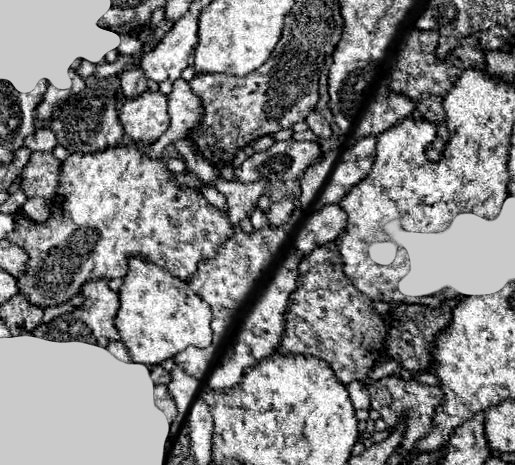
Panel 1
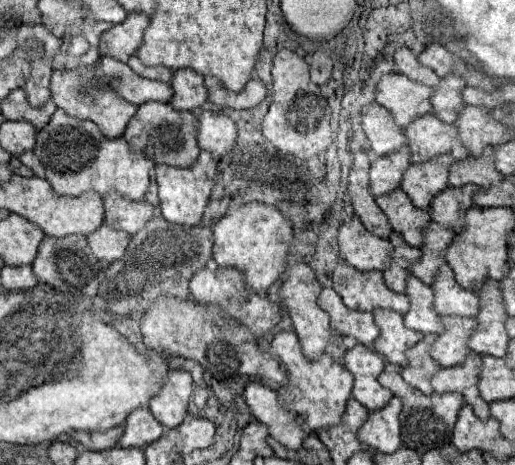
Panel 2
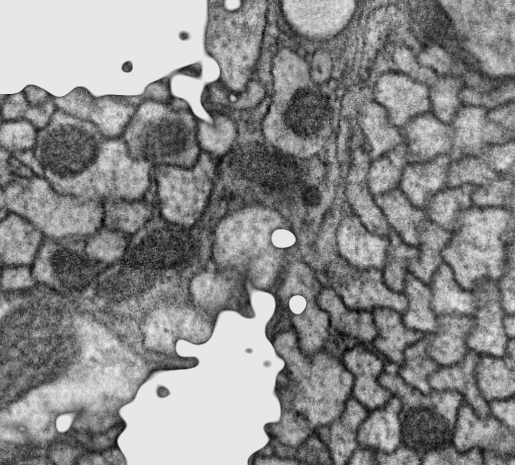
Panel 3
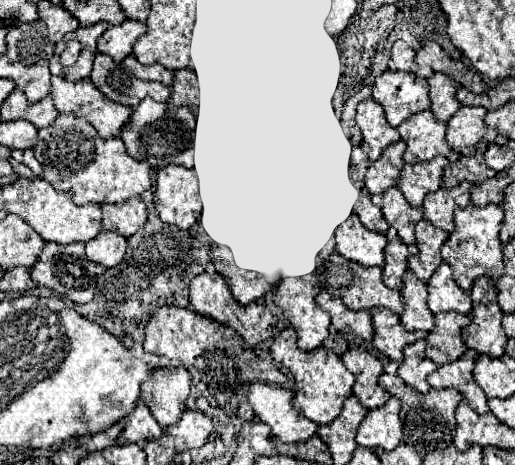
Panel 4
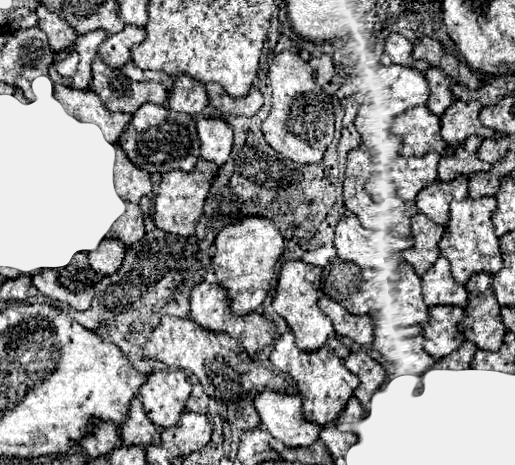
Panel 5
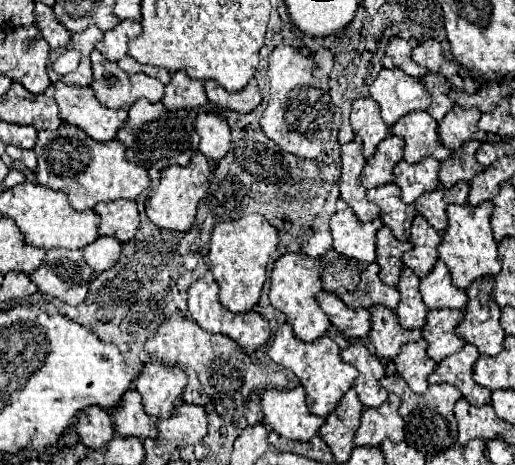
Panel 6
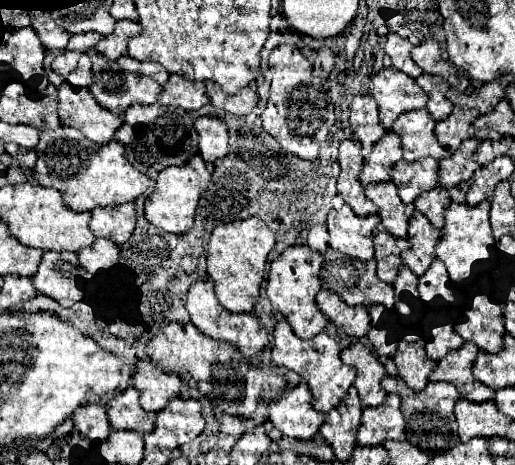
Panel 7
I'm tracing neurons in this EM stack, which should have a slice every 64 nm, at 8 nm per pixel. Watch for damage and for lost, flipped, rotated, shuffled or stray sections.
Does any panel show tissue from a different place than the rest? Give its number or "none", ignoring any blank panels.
1

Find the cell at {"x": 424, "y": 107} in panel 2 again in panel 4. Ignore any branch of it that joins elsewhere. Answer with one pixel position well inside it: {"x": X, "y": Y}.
{"x": 403, "y": 95}

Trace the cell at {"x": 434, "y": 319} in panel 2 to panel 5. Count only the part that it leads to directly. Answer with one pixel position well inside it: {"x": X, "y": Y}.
{"x": 409, "y": 309}

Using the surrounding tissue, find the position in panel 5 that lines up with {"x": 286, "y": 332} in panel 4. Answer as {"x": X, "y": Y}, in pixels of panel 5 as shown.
{"x": 287, "y": 337}

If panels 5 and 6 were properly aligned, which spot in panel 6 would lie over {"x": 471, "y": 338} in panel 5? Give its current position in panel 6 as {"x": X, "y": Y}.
{"x": 472, "y": 343}

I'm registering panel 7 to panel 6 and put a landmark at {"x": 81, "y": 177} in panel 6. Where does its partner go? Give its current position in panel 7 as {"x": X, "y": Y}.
{"x": 81, "y": 177}

